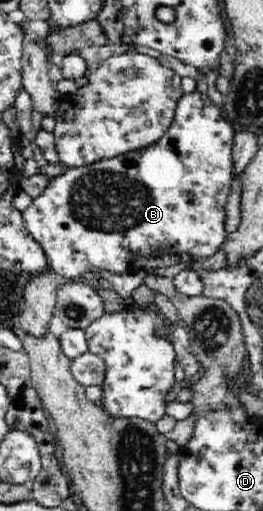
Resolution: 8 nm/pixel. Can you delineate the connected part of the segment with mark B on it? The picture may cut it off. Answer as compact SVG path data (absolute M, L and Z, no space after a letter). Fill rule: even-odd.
M196 90L185 93L178 102L171 127L158 142L147 148L141 148L141 150L126 152L125 155L111 160L101 160L95 164L79 168L69 168L64 174L51 179L45 191L38 198L33 199L33 203L22 214L29 234L44 249L53 271L71 280L88 273L96 277L96 271L99 269L105 269L113 275L127 275L138 279L149 268L166 268L183 261L205 260L206 256L213 256L221 248L222 241L228 234L225 230L225 206L234 180L233 144L236 132L234 126L229 124L229 120L225 120L222 108L213 103L207 97L206 92Z

